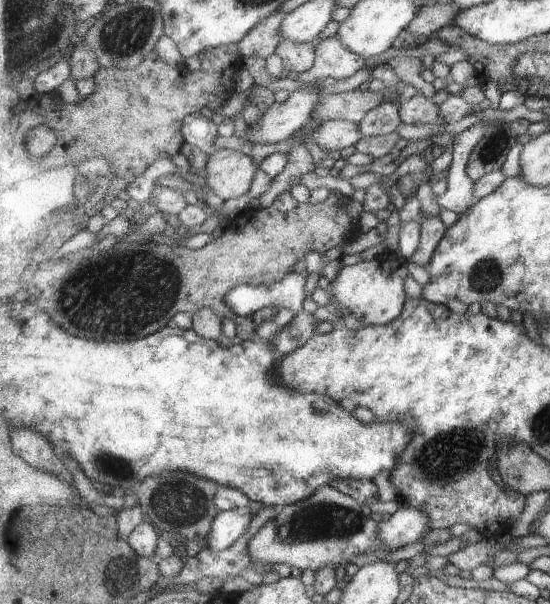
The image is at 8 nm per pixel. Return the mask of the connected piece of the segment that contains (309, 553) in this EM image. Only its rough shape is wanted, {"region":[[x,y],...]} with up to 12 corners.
{"region":[[332,485],[281,506],[258,565],[317,572],[390,555],[369,505]]}

